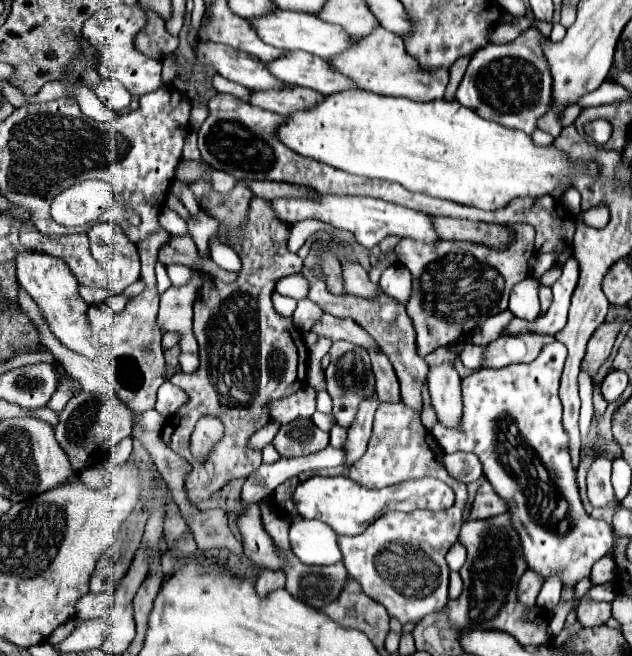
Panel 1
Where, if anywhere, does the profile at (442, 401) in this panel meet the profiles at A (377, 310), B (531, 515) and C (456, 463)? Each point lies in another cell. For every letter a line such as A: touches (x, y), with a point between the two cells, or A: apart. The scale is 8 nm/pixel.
A: touches (427, 375)
B: touches (462, 411)
C: apart

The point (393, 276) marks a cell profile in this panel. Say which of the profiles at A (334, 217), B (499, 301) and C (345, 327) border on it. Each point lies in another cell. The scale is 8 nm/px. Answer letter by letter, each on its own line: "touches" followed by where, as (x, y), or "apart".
A: apart
B: touches (411, 280)
C: apart

